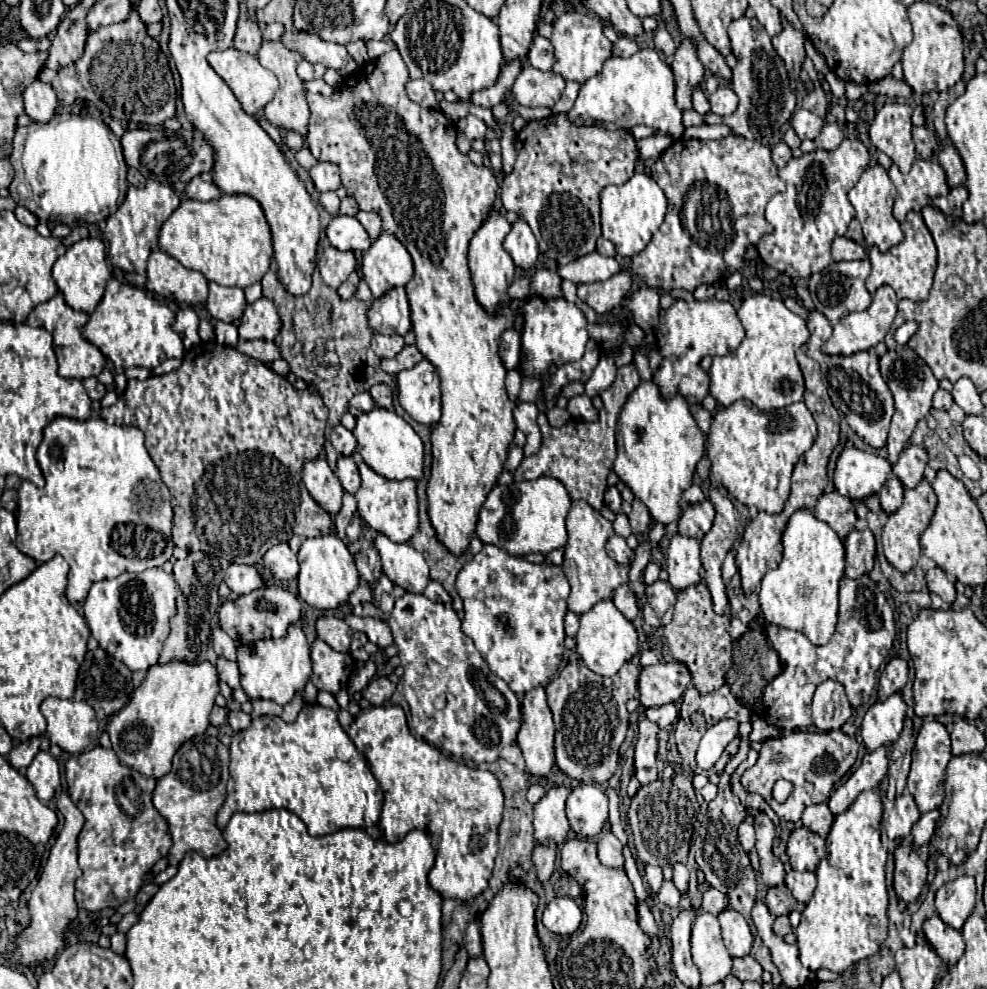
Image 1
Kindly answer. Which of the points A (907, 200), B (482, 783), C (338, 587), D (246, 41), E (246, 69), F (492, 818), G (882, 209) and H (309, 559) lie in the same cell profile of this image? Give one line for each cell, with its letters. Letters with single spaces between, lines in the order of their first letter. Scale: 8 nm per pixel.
A
B F
C H
D
E
G

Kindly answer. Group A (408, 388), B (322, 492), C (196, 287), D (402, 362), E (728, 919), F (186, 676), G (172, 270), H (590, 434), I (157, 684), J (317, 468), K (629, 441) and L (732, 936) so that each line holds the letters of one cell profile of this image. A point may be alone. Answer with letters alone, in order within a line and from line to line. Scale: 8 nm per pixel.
A
B J
C G
D
E L
F I
H
K

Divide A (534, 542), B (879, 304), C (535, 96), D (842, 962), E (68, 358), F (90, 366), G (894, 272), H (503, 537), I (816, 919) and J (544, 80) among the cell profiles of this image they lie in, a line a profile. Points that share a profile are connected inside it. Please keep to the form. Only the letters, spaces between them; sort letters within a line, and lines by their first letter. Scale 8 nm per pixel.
A H
B
C J
D I
E F
G

